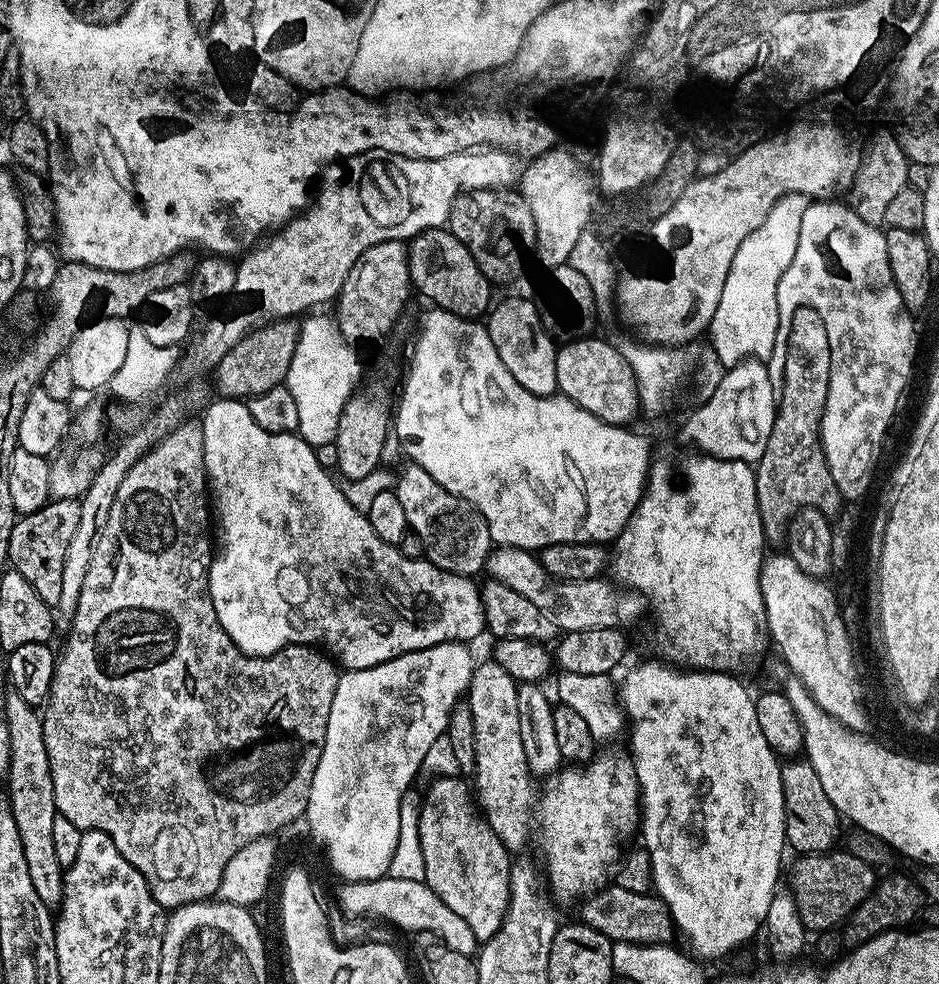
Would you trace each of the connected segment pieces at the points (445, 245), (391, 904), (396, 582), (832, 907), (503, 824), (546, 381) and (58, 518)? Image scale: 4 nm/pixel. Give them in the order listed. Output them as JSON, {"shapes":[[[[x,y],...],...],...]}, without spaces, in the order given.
{"shapes":[[[[447,227],[431,228],[413,236],[408,244],[408,265],[413,289],[421,292],[429,305],[467,320],[476,320],[489,311],[493,285],[479,272],[470,251]]],[[[380,876],[377,880],[354,880],[339,885],[340,904],[352,916],[377,916],[380,920],[389,920],[400,928],[405,928],[409,934],[418,932],[433,932],[439,940],[444,940],[450,950],[458,950],[458,954],[475,957],[478,952],[478,941],[474,930],[461,918],[454,914],[434,890],[423,880],[407,880],[393,876]]],[[[216,398],[216,401],[209,403],[202,412],[202,423],[204,425],[204,470],[208,487],[210,489],[210,500],[214,505],[214,516],[220,519],[220,540],[218,536],[218,543],[214,548],[214,555],[212,557],[212,564],[208,567],[208,589],[210,590],[210,598],[214,602],[214,614],[218,614],[218,622],[222,626],[222,630],[226,630],[226,634],[231,638],[232,644],[240,652],[245,652],[248,656],[273,656],[278,650],[282,650],[288,644],[306,644],[309,646],[319,646],[325,653],[331,654],[345,669],[351,670],[353,668],[369,668],[370,666],[378,666],[387,660],[398,658],[407,652],[417,652],[418,650],[426,650],[430,646],[438,646],[439,644],[450,644],[453,642],[472,642],[472,639],[481,631],[485,631],[486,625],[484,622],[484,607],[482,606],[482,598],[480,597],[480,588],[475,579],[459,576],[458,574],[450,574],[442,571],[438,566],[434,566],[425,558],[423,560],[411,560],[401,554],[399,547],[394,544],[387,544],[382,542],[382,538],[378,538],[378,534],[374,534],[374,526],[370,526],[367,515],[358,510],[354,510],[354,506],[350,506],[350,502],[346,498],[343,487],[338,483],[332,481],[333,473],[329,469],[318,466],[318,458],[316,457],[316,450],[313,445],[307,444],[300,435],[291,432],[271,432],[270,430],[262,430],[262,426],[258,426],[258,422],[254,422],[254,418],[250,414],[247,403],[242,400],[225,400],[223,398]]],[[[840,851],[801,855],[796,858],[790,872],[788,888],[795,898],[800,921],[807,931],[819,932],[839,927],[878,883],[878,875],[868,863],[854,854]]],[[[485,659],[485,664],[477,663],[468,683],[466,703],[474,714],[474,796],[479,811],[494,834],[510,850],[524,844],[524,839],[532,832],[532,807],[536,804],[534,777],[527,769],[525,751],[518,728],[517,681],[513,680],[495,660]]],[[[512,296],[509,300],[498,304],[487,313],[486,327],[490,334],[490,342],[494,342],[494,350],[498,350],[498,358],[502,358],[502,366],[506,366],[506,370],[514,374],[514,382],[530,390],[530,394],[557,395],[556,350],[558,344],[542,326],[537,301],[527,300],[524,296]]],[[[49,499],[38,510],[23,513],[17,519],[8,543],[8,564],[34,586],[34,594],[49,606],[58,602],[62,594],[62,565],[66,563],[66,549],[74,530],[78,530],[78,517],[82,514],[79,499]]]]}

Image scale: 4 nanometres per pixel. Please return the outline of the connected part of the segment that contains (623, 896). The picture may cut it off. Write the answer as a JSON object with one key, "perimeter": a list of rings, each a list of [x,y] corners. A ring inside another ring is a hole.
{"perimeter":[[[605,886],[600,891],[591,893],[581,904],[584,905],[580,908],[579,919],[594,930],[606,934],[613,942],[668,944],[671,936],[674,936],[672,915],[655,894]]]}

